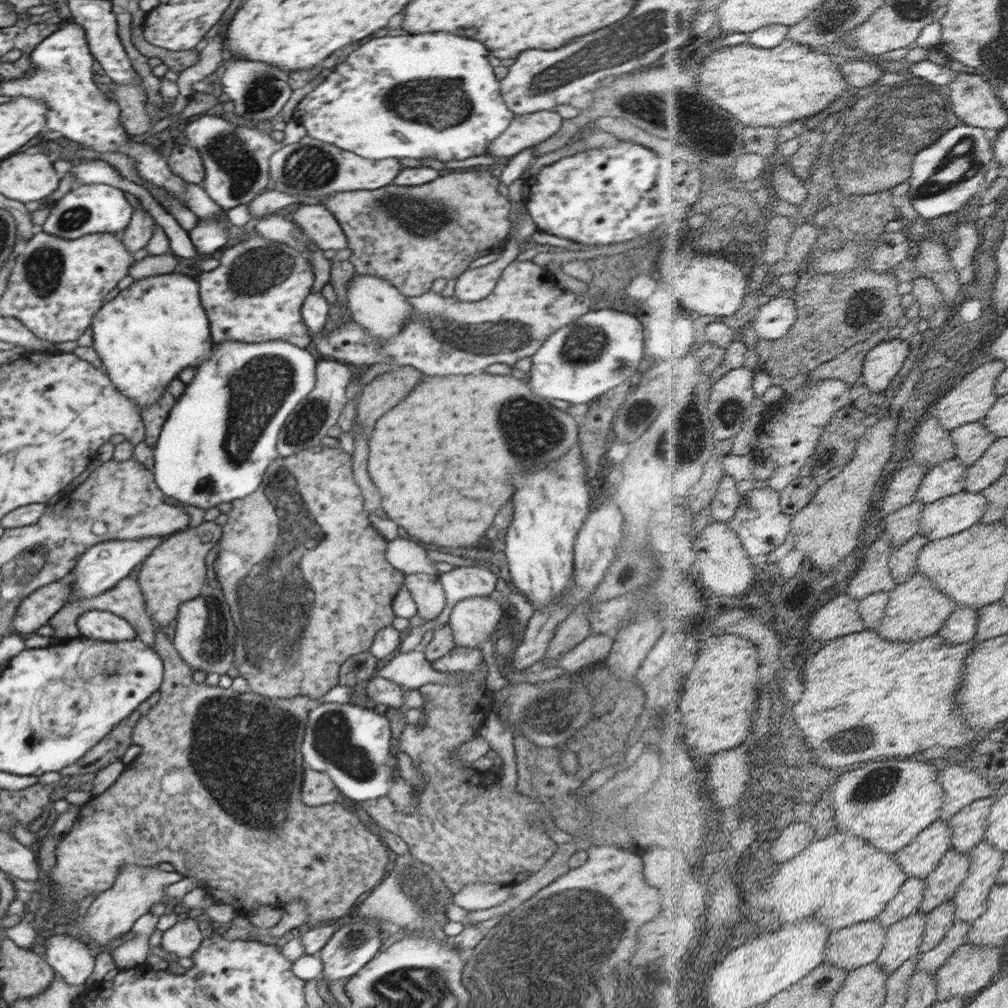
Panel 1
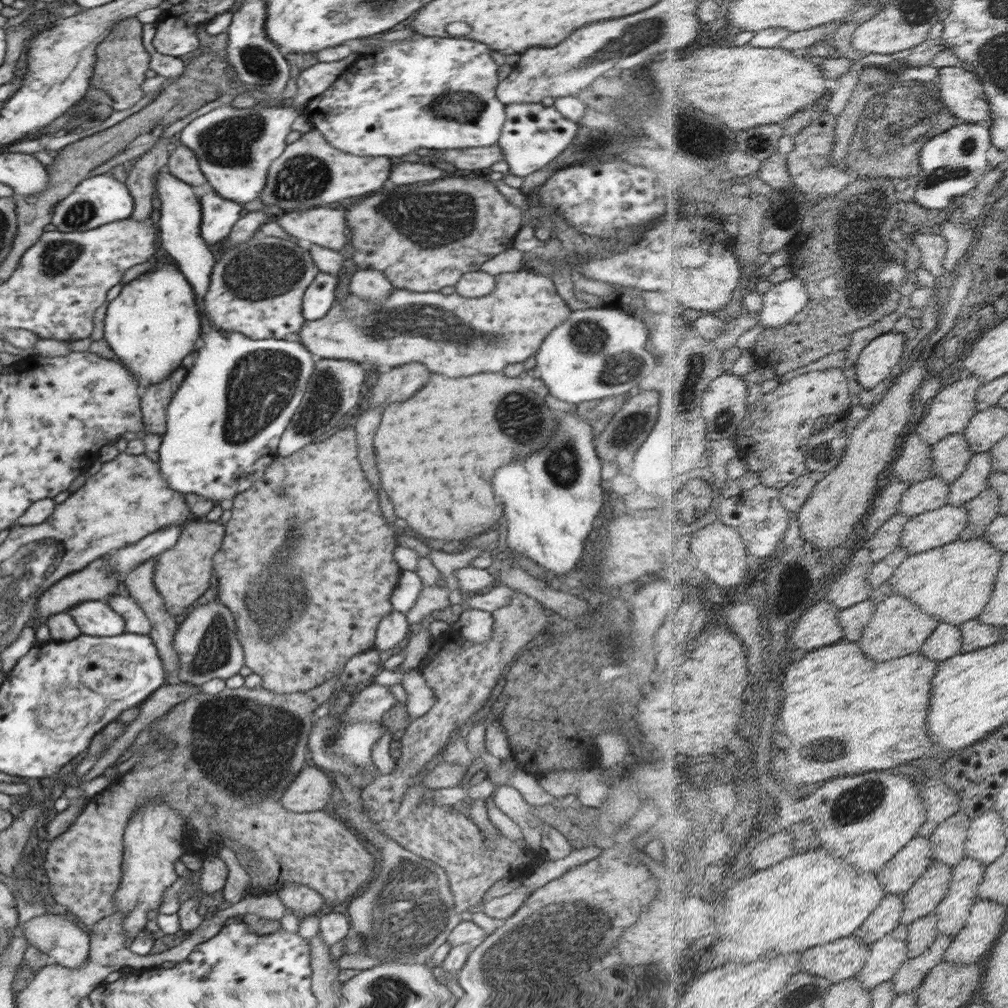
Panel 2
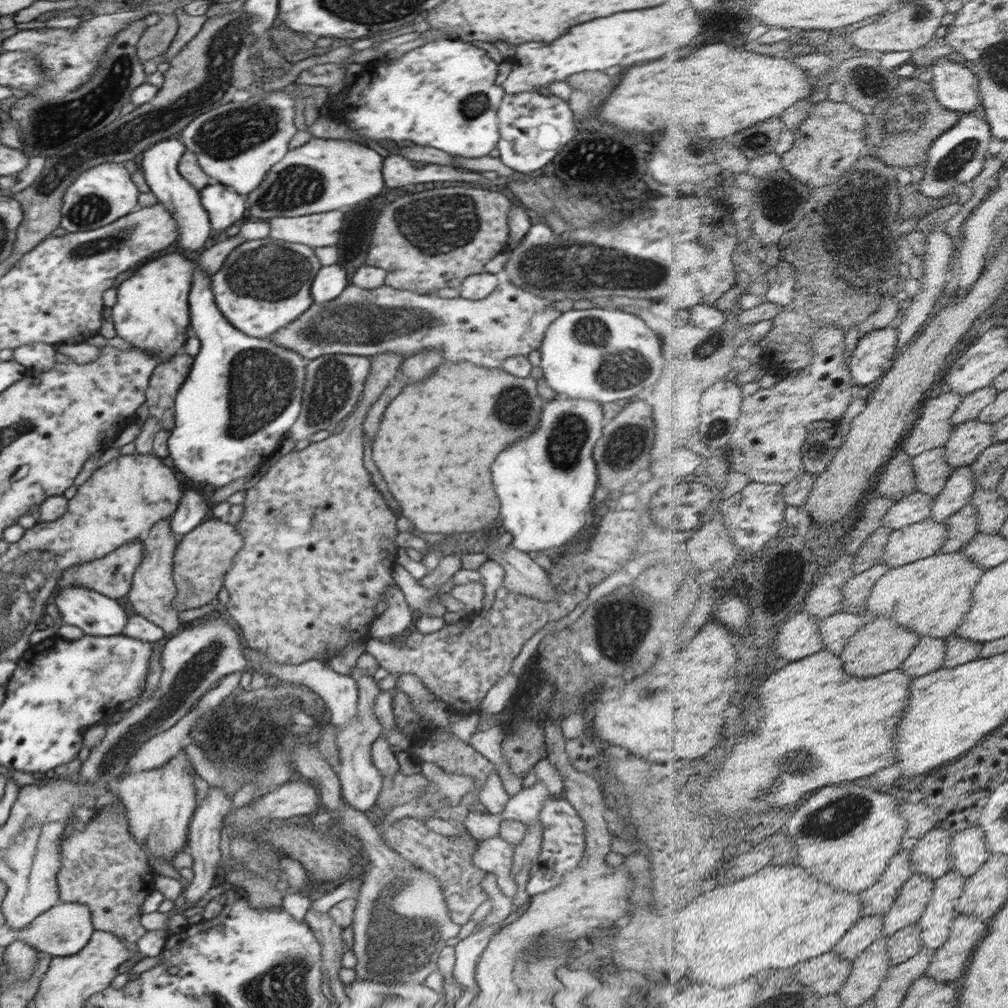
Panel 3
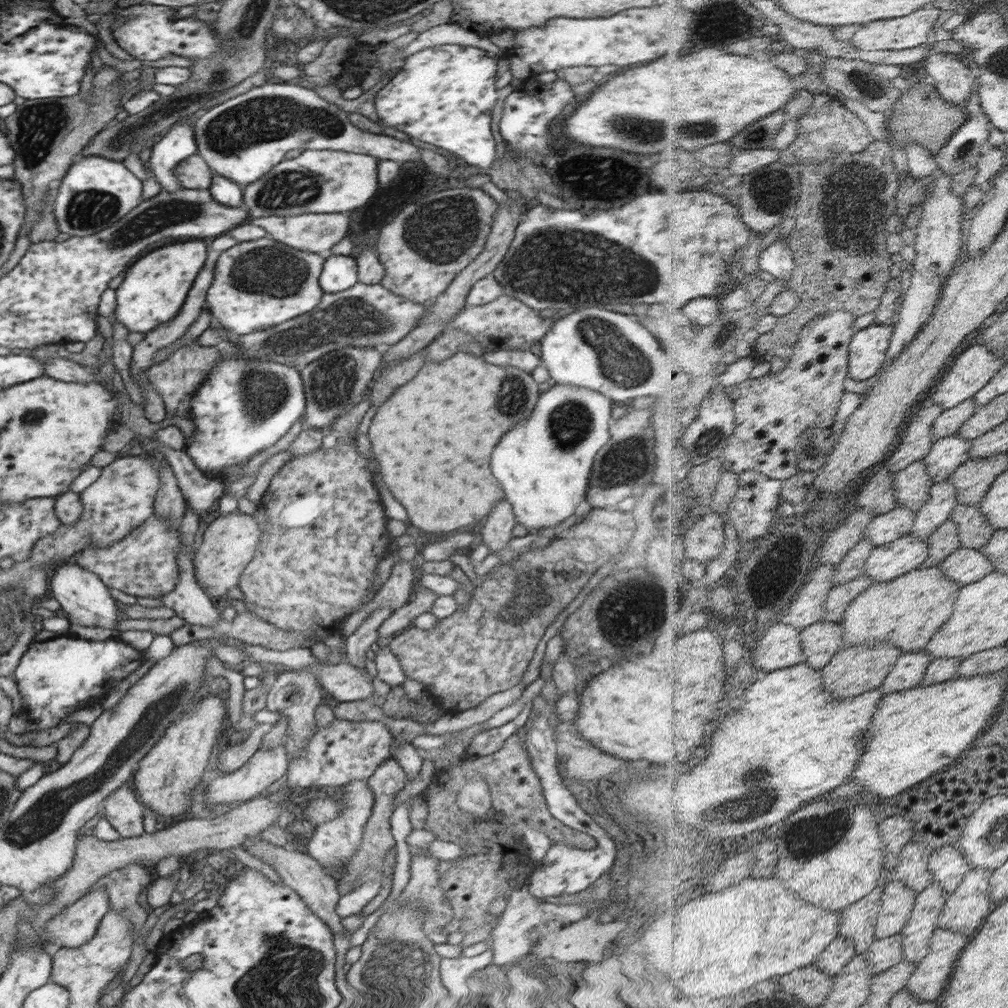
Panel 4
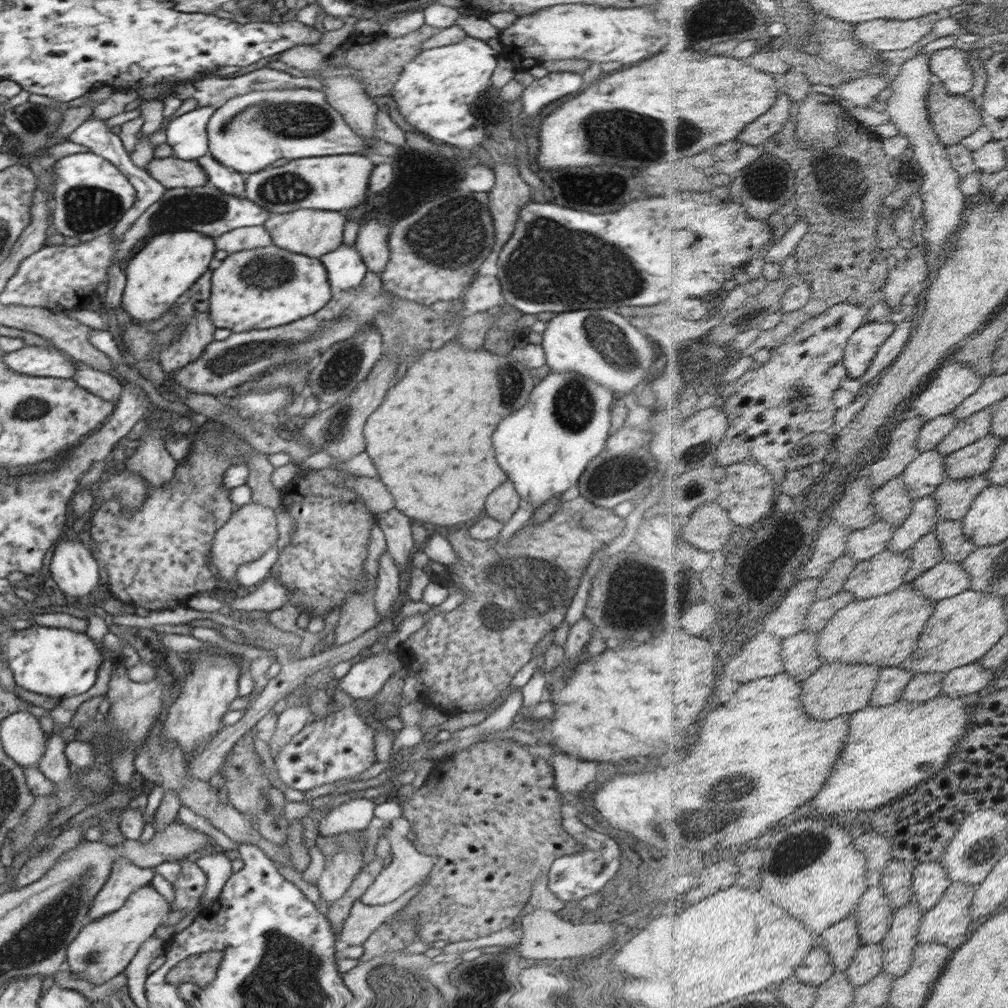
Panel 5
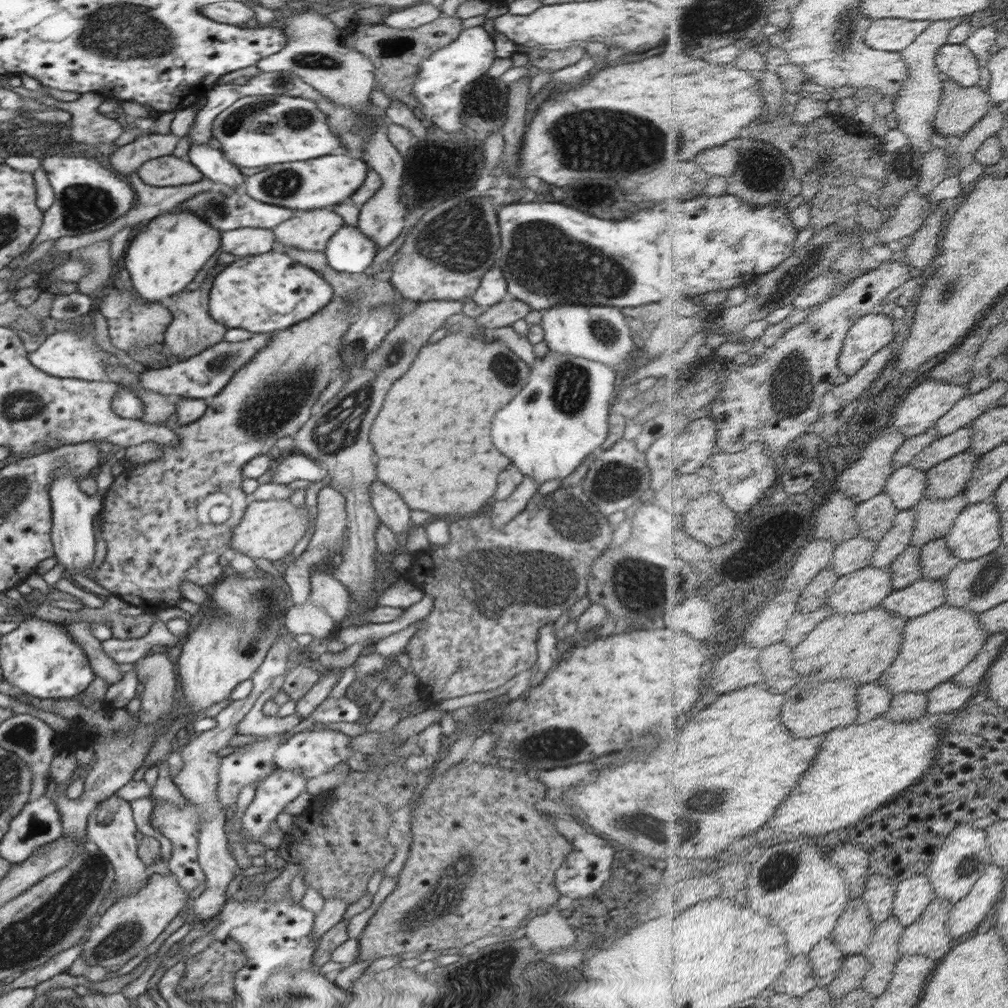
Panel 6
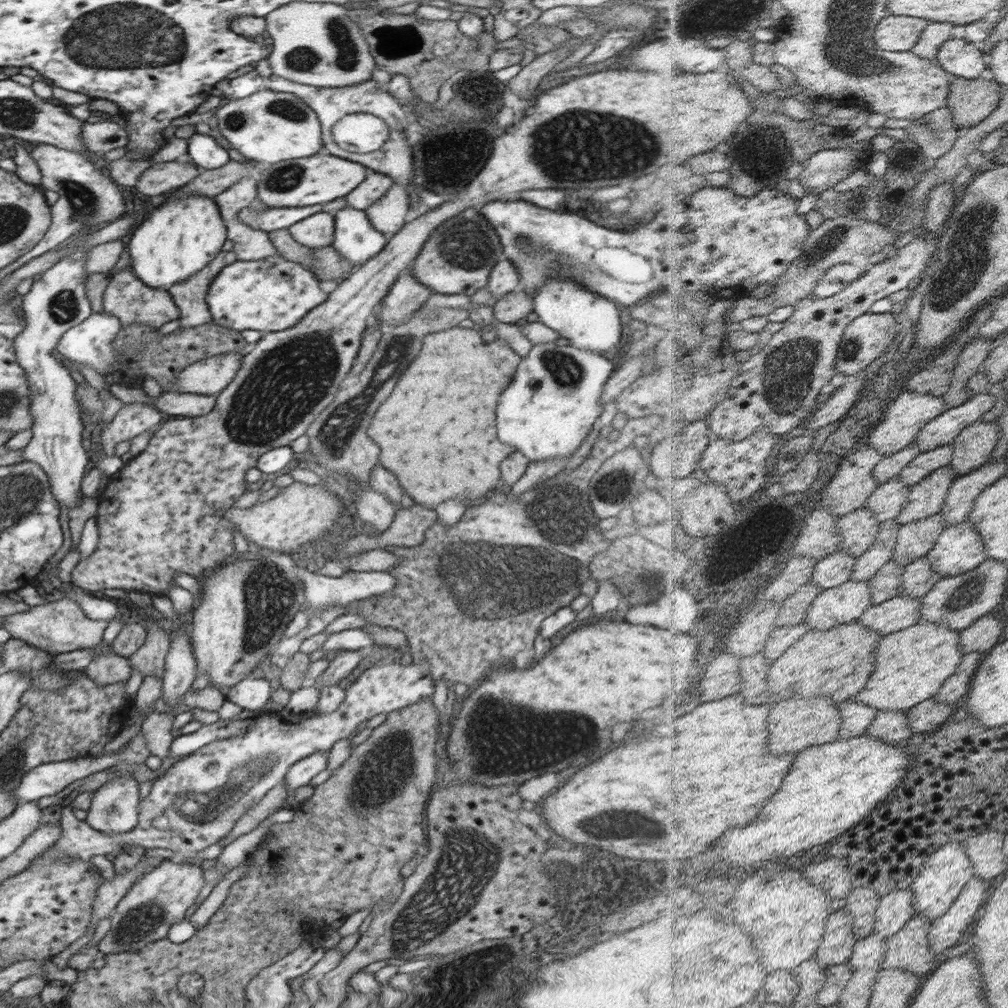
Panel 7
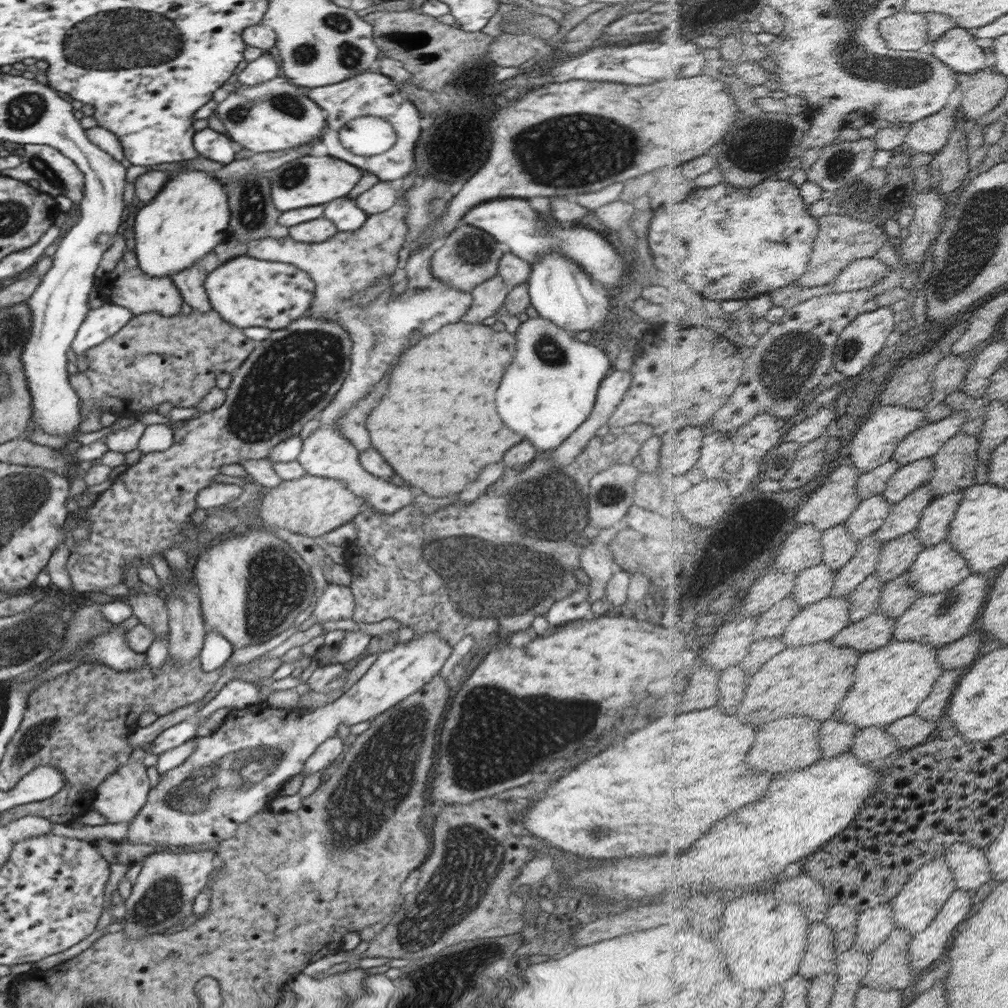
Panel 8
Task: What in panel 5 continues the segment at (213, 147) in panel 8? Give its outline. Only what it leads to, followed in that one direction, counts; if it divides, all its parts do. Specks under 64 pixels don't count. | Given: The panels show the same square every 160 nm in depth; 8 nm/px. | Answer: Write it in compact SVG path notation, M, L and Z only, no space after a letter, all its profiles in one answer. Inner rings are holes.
M212 155L197 158L197 163L206 173L208 182L222 192L234 196L244 196L245 176L220 164Z

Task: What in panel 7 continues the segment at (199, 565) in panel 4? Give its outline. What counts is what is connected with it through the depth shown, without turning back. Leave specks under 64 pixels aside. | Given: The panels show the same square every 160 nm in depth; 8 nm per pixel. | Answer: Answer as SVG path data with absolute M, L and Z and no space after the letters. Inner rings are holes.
M293 483L274 498L250 508L230 507L223 515L242 532L246 540L254 542L262 552L270 550L296 555L300 546L318 540L335 527L345 510L342 499L322 486Z

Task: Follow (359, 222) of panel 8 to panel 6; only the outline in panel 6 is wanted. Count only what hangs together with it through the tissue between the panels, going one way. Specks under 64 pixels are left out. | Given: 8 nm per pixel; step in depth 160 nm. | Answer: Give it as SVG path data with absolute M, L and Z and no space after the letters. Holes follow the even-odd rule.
M343 224L323 250L328 264L340 272L366 272L377 253L376 243L357 226Z

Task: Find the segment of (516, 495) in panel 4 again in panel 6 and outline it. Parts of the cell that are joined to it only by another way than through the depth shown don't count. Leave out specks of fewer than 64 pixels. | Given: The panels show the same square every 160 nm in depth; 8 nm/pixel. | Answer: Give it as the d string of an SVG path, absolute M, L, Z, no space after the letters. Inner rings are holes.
M549 351L544 358L538 358L534 362L534 366L530 369L528 382L526 382L526 386L522 388L522 392L520 392L520 394L516 394L516 396L514 396L514 400L510 400L510 404L506 404L506 406L504 406L504 408L494 416L494 422L492 422L492 440L494 440L494 446L496 446L502 454L506 454L506 456L512 460L512 464L514 464L516 468L520 468L520 472L524 474L524 477L530 476L538 486L552 479L562 480L567 478L576 470L576 468L578 468L578 466L580 466L580 464L582 464L582 460L584 460L588 454L599 453L601 444L608 436L608 417L611 410L611 404L616 398L614 392L616 376L617 373L615 370L604 366L604 364Z

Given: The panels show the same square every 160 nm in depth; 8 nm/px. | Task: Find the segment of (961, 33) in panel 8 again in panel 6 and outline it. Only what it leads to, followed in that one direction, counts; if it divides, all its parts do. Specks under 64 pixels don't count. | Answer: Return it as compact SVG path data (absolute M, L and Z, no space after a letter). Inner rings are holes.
M945 44L937 56L944 77L958 80L967 87L976 87L982 80L982 65L968 44Z

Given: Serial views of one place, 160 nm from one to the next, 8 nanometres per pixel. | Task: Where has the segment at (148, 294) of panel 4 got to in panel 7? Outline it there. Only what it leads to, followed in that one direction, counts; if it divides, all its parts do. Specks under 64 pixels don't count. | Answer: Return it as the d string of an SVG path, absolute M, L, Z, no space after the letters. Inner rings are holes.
M200 194L168 197L166 202L161 204L162 208L153 208L143 222L134 228L129 243L131 268L144 284L167 291L176 283L202 270L222 250L222 245L228 240L227 228L221 217L221 210L218 210L219 206L214 200L215 197L200 196Z

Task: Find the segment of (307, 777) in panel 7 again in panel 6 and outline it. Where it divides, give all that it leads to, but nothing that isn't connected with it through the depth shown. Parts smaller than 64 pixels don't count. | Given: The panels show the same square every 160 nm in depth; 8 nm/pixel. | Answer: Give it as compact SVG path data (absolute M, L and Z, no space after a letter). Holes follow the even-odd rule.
M277 768L257 785L254 800L240 819L243 836L251 837L251 842L248 843L258 842L268 832L270 823L283 812L283 808L298 798L302 791L306 791L306 782L307 778L300 771Z

